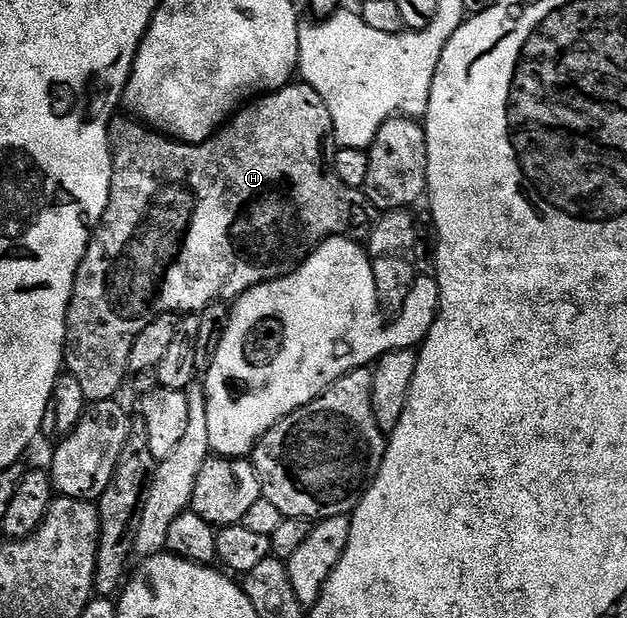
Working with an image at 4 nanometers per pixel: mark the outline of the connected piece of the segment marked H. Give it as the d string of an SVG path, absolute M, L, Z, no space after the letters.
M304 81L290 82L288 87L271 91L242 106L206 143L178 143L177 140L150 129L132 117L121 118L114 118L109 125L109 152L113 155L113 172L107 209L97 230L93 232L87 253L77 270L67 313L64 366L68 374L73 375L75 381L79 381L90 404L112 399L124 383L126 386L127 376L130 374L129 358L132 346L147 325L153 323L156 316L165 312L200 313L218 300L236 301L239 296L246 295L251 288L259 286L260 283L270 283L273 279L282 279L283 276L290 275L325 239L331 239L334 235L348 236L350 232L357 237L368 237L375 224L375 211L364 190L354 190L343 185L343 181L339 181L339 177L333 172L331 160L335 140L331 113L323 97L319 97L319 93L315 93L315 89L311 89Z

